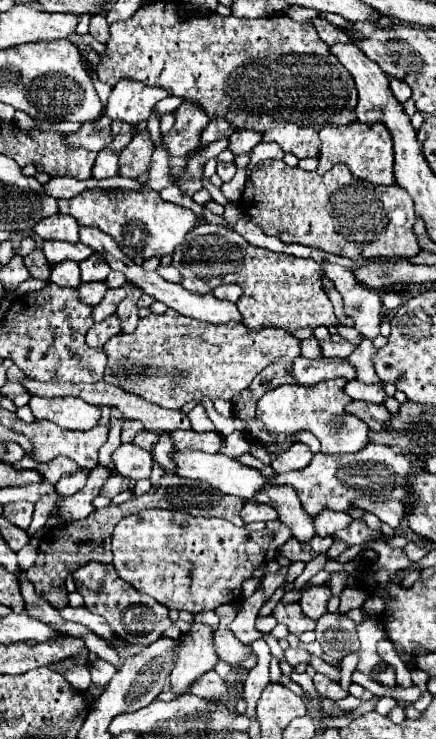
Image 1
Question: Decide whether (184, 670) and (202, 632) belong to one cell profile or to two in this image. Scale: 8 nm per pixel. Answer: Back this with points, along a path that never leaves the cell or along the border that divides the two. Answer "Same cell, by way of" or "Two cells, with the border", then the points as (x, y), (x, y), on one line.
Same cell, by way of (197, 652)

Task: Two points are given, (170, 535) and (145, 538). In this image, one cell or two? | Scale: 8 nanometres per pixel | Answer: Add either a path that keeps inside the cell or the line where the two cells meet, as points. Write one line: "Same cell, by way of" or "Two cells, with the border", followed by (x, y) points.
Same cell, by way of (167, 532)

